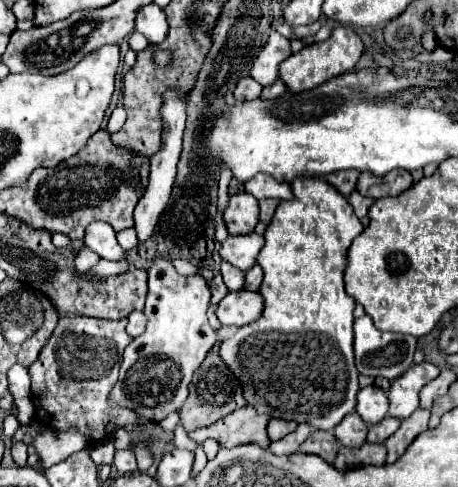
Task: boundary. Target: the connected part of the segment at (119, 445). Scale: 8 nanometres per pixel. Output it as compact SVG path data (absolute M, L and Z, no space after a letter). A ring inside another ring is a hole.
M119 429L119 433L115 433L115 437L111 437L115 449L129 449L133 439L131 439L131 433L127 429Z

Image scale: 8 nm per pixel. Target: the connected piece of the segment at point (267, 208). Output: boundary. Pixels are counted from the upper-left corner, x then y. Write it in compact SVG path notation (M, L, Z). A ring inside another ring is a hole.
M261 199L259 201L259 223L255 227L255 233L259 233L259 235L265 233L277 205L279 205L279 199Z

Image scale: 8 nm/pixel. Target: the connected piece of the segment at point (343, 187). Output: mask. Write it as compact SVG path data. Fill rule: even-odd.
M347 169L347 171L343 171L343 173L329 173L325 179L327 179L335 189L339 189L339 193L343 193L345 197L349 197L349 193L355 189L357 177L359 177L359 171Z

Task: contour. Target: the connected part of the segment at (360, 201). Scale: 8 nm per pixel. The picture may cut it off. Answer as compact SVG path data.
M355 191L355 193L351 193L349 203L351 203L351 207L355 209L355 215L359 217L359 221L361 221L363 225L367 225L367 223L369 223L369 209L371 209L371 205L373 205L375 201L369 199L369 197L363 197L363 195L359 195L359 193Z

